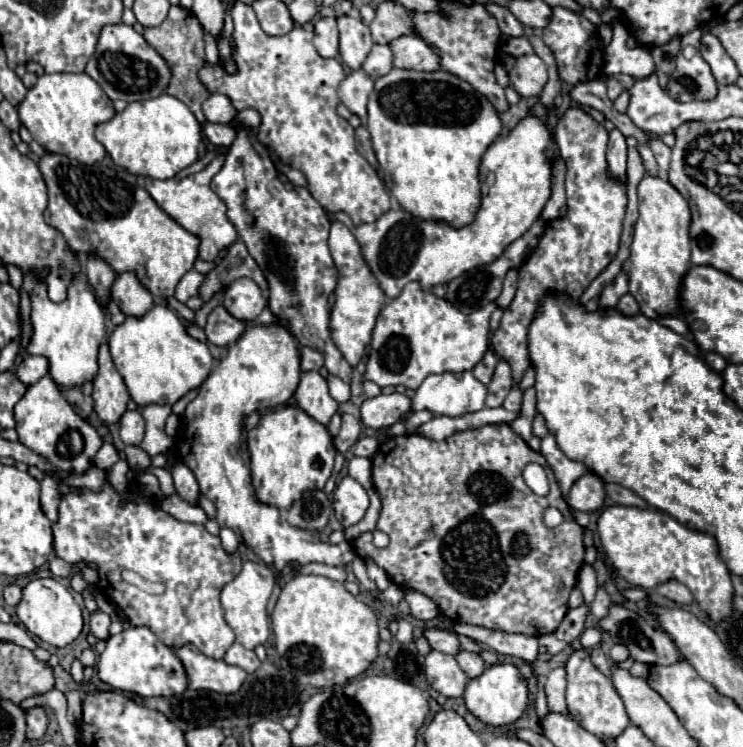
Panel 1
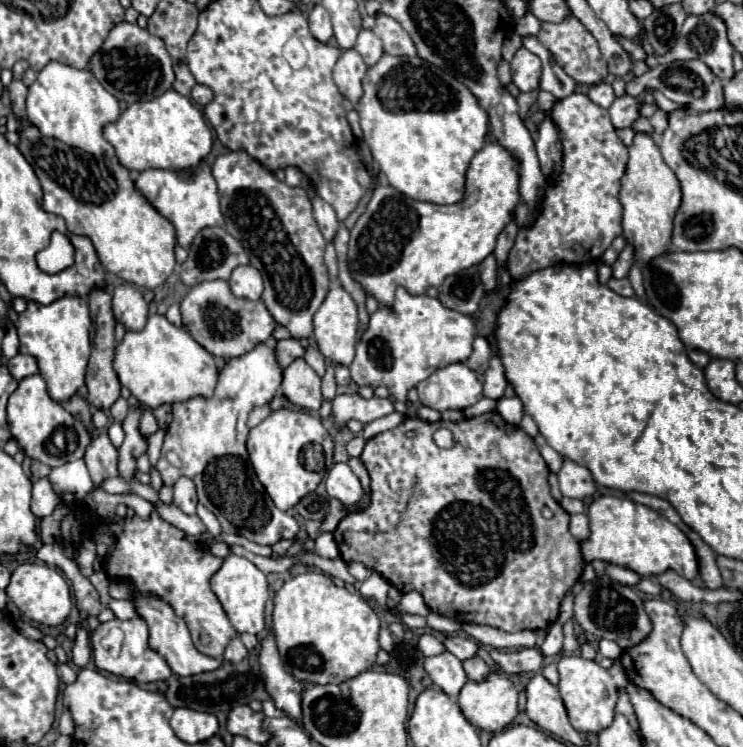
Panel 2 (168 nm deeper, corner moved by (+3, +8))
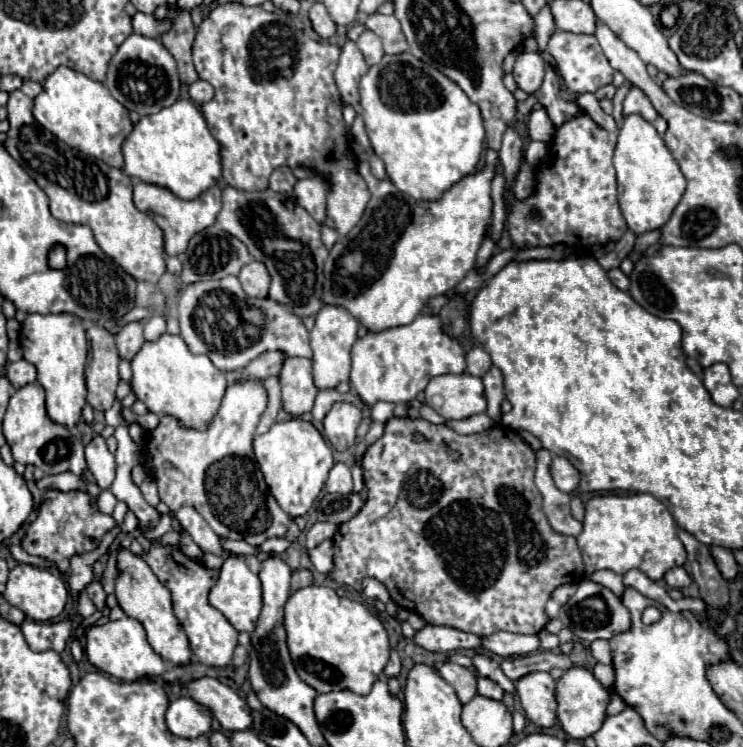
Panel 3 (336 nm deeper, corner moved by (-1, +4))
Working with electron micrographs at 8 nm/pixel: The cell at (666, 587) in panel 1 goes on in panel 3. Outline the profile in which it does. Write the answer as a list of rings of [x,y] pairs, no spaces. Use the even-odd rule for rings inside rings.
[[[680,566],[668,570],[666,576],[664,576],[664,580],[666,580],[666,584],[668,584],[670,588],[678,588],[678,590],[688,588],[688,586],[692,584],[692,578],[690,578],[688,572],[686,572],[684,568],[680,568]]]

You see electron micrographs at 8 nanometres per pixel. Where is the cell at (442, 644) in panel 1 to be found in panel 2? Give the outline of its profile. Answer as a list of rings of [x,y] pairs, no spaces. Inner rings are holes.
[[[450,636],[450,638],[444,640],[444,646],[448,648],[448,652],[458,656],[460,660],[468,660],[468,658],[476,658],[478,656],[478,644],[468,640],[468,638]]]

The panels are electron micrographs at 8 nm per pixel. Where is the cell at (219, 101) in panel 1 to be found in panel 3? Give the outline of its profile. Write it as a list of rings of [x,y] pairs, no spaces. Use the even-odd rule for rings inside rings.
[[[198,80],[198,82],[194,82],[192,86],[190,86],[190,98],[196,102],[196,104],[206,104],[206,102],[210,102],[212,100],[212,96],[214,96],[214,88],[208,84],[208,82],[204,82],[204,80]]]

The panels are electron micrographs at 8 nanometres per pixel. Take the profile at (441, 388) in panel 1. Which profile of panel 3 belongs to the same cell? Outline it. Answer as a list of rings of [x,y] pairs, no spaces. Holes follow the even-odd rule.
[[[464,374],[436,376],[426,386],[426,402],[446,420],[462,420],[486,410],[484,384],[480,378]]]

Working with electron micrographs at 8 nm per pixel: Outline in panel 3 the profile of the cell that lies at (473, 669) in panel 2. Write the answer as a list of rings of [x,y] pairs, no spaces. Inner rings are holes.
[[[478,676],[478,694],[486,696],[486,698],[494,698],[494,700],[502,700],[502,694],[504,690],[490,678],[484,678],[484,676]]]

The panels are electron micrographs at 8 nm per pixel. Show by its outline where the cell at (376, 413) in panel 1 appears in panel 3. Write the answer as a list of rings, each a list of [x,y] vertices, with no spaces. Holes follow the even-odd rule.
[[[336,402],[324,418],[324,432],[334,450],[346,452],[356,444],[356,428],[362,420],[362,410],[350,402]]]

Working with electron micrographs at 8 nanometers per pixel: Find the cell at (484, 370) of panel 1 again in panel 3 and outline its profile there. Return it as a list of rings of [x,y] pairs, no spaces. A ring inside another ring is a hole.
[[[480,346],[472,348],[472,350],[466,354],[466,372],[468,372],[468,374],[482,378],[490,368],[492,368],[492,360],[490,360],[488,352],[484,352]]]

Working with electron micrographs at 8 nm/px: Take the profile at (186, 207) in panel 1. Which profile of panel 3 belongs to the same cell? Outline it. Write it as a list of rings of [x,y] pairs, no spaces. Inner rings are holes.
[[[138,182],[134,186],[134,204],[140,212],[148,214],[164,230],[164,250],[166,250],[168,256],[182,254],[188,248],[188,242],[194,234],[202,232],[204,228],[208,228],[216,222],[216,216],[222,208],[218,186],[208,188],[204,194],[200,194],[194,200],[182,200],[176,194],[172,194],[168,188],[148,184],[148,182]]]

